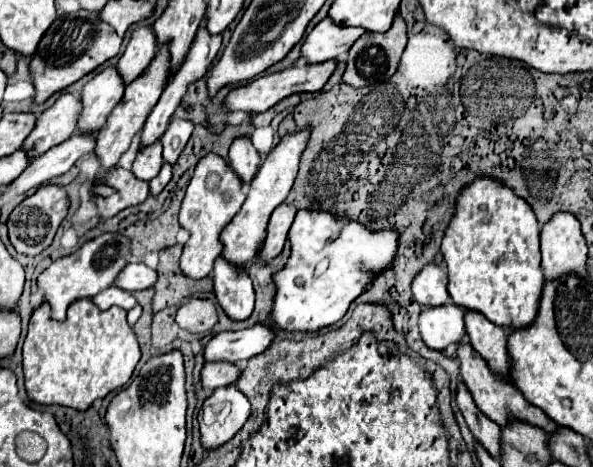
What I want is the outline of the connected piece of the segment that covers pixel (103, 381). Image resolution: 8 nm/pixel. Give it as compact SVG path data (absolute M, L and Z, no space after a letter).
M91 298L77 300L77 304L69 304L67 318L57 322L51 318L49 304L43 302L33 310L23 342L27 396L37 404L61 404L85 410L97 398L105 398L111 390L125 386L139 358L139 344L123 308L99 310Z

